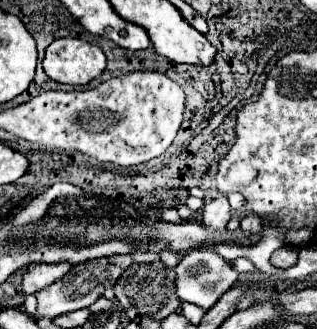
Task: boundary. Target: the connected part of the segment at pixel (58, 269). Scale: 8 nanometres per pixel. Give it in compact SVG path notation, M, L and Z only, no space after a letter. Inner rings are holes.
M34 264L26 270L22 280L22 292L24 294L36 294L38 290L54 284L70 270L70 264Z

